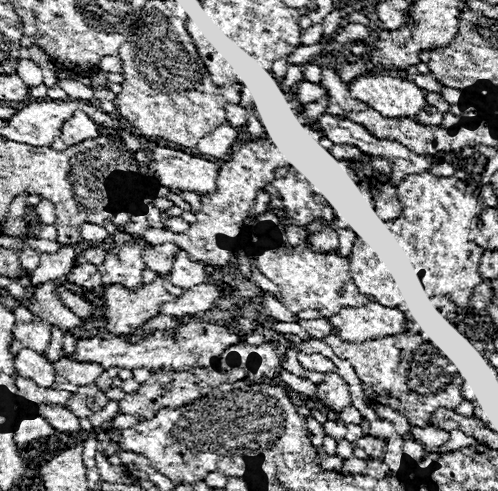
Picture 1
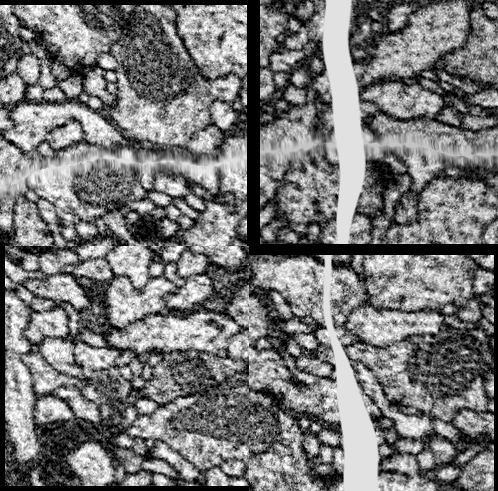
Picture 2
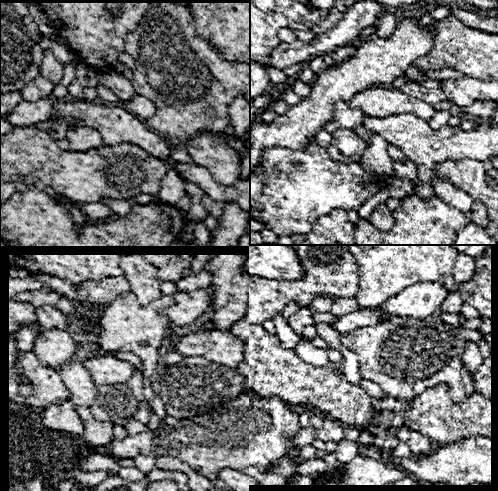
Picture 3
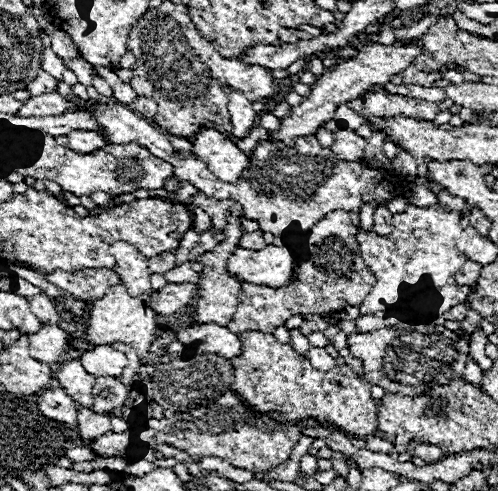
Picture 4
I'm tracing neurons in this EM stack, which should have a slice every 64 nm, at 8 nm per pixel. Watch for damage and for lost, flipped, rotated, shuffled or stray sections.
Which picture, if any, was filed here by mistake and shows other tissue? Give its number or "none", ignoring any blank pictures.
none

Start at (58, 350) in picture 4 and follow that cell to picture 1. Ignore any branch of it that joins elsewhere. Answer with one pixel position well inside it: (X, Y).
(38, 336)

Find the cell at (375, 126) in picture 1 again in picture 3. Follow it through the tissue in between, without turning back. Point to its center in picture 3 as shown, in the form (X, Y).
(427, 147)

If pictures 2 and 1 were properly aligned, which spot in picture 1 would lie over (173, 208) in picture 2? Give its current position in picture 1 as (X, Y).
(177, 207)

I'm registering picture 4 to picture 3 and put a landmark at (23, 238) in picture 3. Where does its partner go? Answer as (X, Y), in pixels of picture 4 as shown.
(23, 236)

